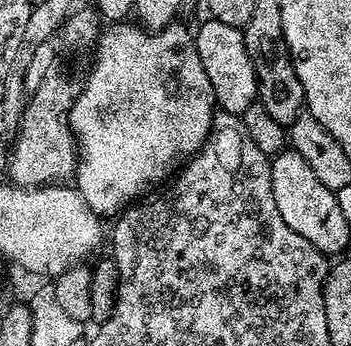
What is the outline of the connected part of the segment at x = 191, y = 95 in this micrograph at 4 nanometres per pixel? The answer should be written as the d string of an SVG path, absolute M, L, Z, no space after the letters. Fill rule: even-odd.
M130 21L116 22L100 33L93 51L95 67L88 72L87 82L85 78L71 109L78 162L73 182L85 204L97 215L118 215L136 200L150 195L172 177L180 163L202 150L210 137L211 122L217 113L213 84L209 84L209 76L201 68L194 33L179 25L150 32Z

